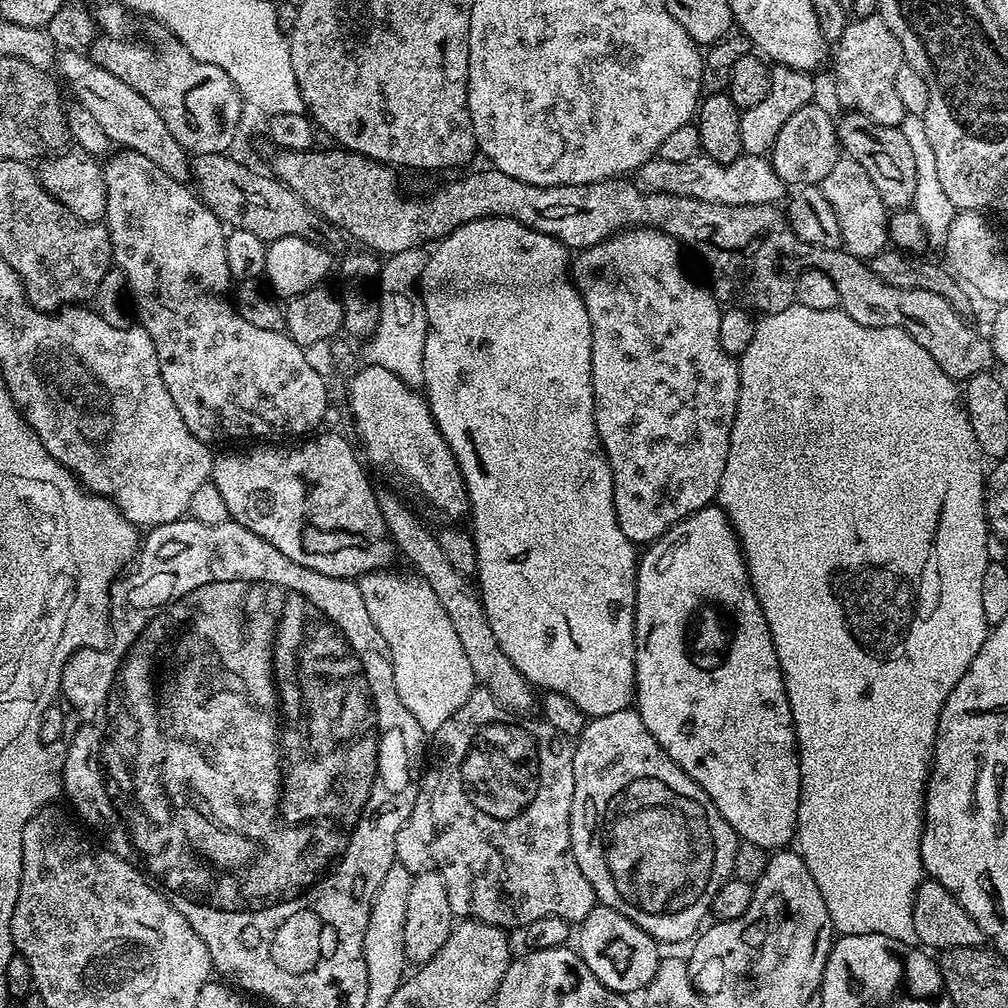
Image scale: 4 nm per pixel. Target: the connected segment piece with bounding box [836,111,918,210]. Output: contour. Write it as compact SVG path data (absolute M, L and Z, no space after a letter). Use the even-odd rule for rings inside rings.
M845 111L843 115L836 125L836 137L847 159L859 162L866 174L870 174L878 194L882 194L882 202L889 210L909 207L918 186L918 170L914 166L914 153L910 151L910 142L906 142L906 134L902 134L899 128L882 126L857 112Z

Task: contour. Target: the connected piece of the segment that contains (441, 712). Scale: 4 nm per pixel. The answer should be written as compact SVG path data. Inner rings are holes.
M393 570L368 572L359 577L362 602L366 602L366 610L370 610L370 618L374 618L374 626L386 638L388 656L392 660L394 670L394 686L398 690L398 698L402 698L402 706L414 714L418 726L425 733L434 734L470 698L472 689L478 681L474 670L470 670L470 661L466 659L466 650L462 650L462 642L458 642L458 634L454 634L454 626L450 626L450 618L446 618L446 610L442 610L442 602L434 598L434 590L425 580L415 574L403 576Z

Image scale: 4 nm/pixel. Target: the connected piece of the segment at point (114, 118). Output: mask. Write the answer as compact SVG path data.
M64 52L62 58L64 61L60 64L59 79L72 87L74 100L94 114L95 121L102 126L113 145L142 154L142 158L150 158L150 162L170 174L170 178L181 182L193 179L190 153L178 142L178 138L174 138L174 134L170 134L166 122L162 122L162 114L158 114L158 110L154 110L154 106L150 106L150 102L146 102L146 98L142 98L134 86L126 86L122 78L114 78L110 70L95 64L91 55Z

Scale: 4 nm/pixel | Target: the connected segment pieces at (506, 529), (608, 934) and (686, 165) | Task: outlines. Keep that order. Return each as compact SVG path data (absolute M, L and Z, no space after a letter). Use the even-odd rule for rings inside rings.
M483 216L481 220L458 226L428 252L426 270L422 270L418 287L428 319L422 358L422 388L434 422L458 462L464 488L468 492L468 507L472 516L470 535L476 551L474 580L478 585L484 613L490 622L490 630L494 630L494 638L498 638L502 654L514 662L514 666L528 679L529 684L537 689L544 688L545 693L557 692L570 698L570 702L574 702L574 706L578 706L585 717L605 716L627 708L633 703L636 691L638 548L626 538L626 534L622 534L622 526L618 526L614 510L612 471L608 459L604 457L604 447L600 444L594 418L590 314L586 314L580 291L570 279L569 249L554 238L538 230L530 230L522 226L522 222L511 220L508 216Z
M597 906L590 910L590 914L586 914L584 920L579 921L578 928L580 928L580 945L578 945L580 956L586 962L588 969L610 991L621 994L639 993L652 981L662 959L661 945L650 934L646 934L646 930L642 930L634 922L630 922L630 918L626 918L613 908Z
M742 154L734 162L718 163L709 156L698 155L690 162L667 162L659 156L648 160L638 170L639 183L649 191L672 193L678 197L696 198L716 205L778 204L787 197L788 186L765 156Z

